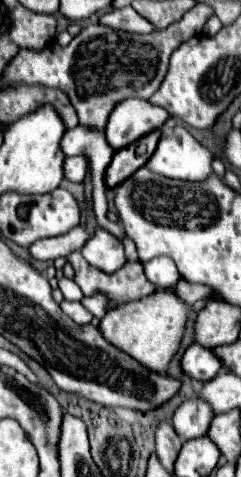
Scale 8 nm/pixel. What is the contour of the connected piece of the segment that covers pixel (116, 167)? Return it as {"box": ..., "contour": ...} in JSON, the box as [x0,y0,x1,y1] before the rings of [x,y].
{"box":[104,132,160,188],"contour":[[[150,132],[142,138],[138,138],[134,144],[118,150],[106,170],[106,180],[104,184],[108,188],[116,188],[118,184],[122,184],[128,176],[132,176],[138,168],[142,168],[148,158],[152,156],[154,152],[154,146],[158,144],[158,138],[160,138],[160,132]]]}

